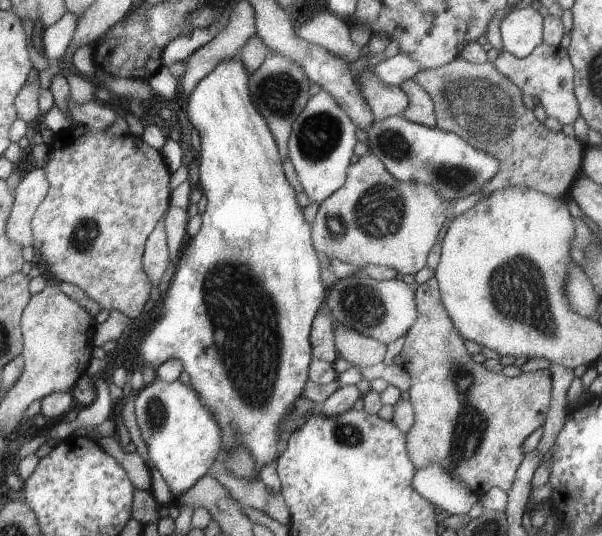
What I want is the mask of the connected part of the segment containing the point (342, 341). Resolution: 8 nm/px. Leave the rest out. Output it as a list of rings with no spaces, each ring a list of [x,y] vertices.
[[[341,324],[335,325],[335,345],[341,359],[363,367],[382,363],[388,348],[387,345]]]

